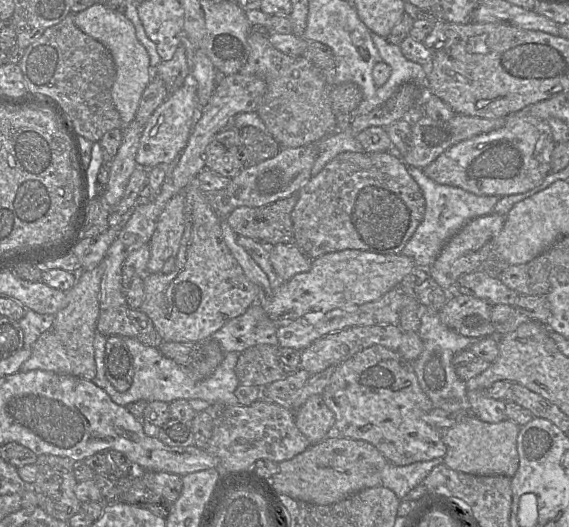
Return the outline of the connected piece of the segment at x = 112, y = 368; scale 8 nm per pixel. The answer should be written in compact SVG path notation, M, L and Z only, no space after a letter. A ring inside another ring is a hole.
M107 337L104 367L107 380L118 392L126 392L131 387L134 361L122 337Z

